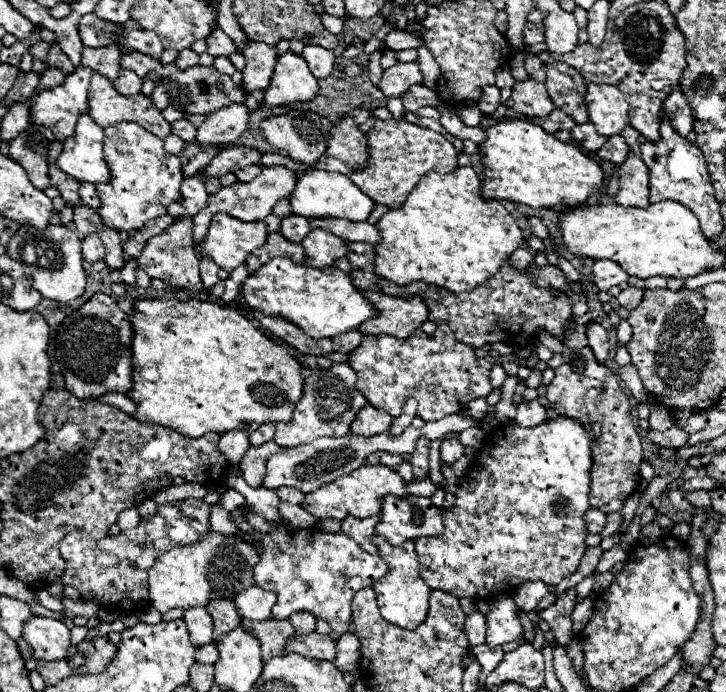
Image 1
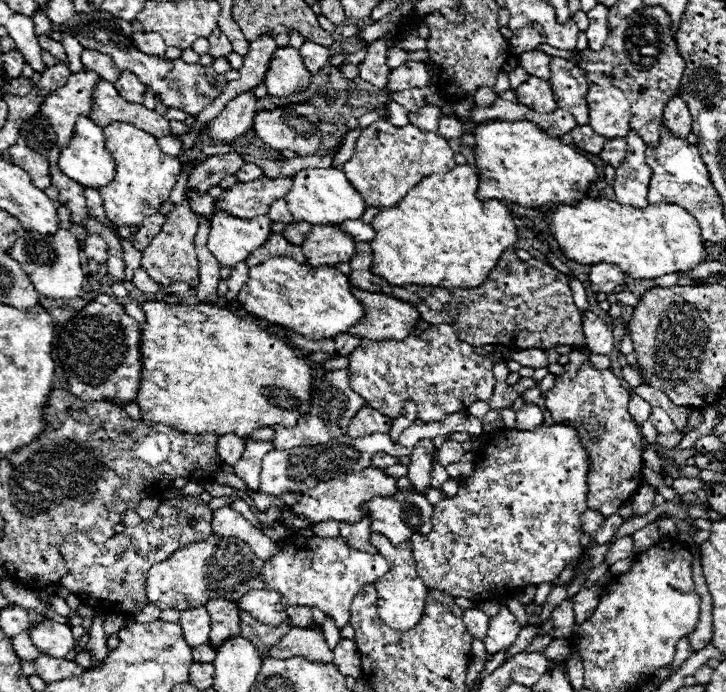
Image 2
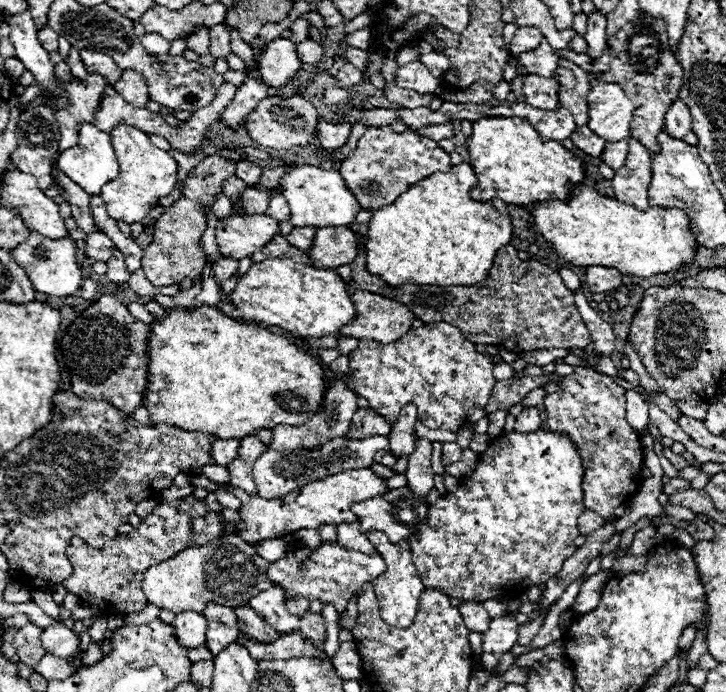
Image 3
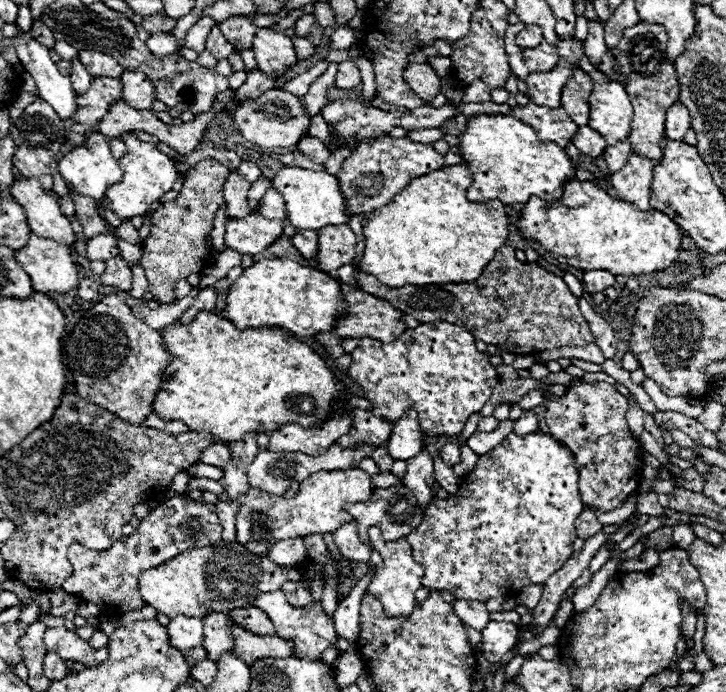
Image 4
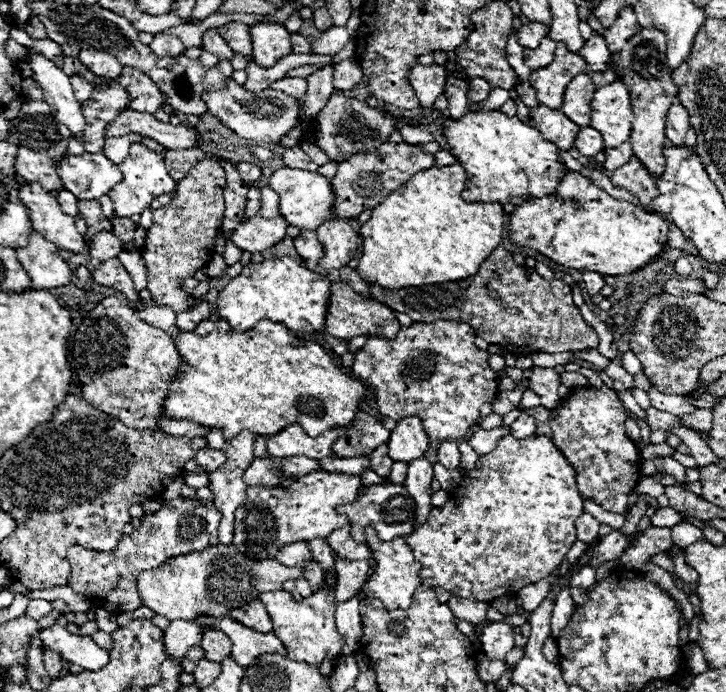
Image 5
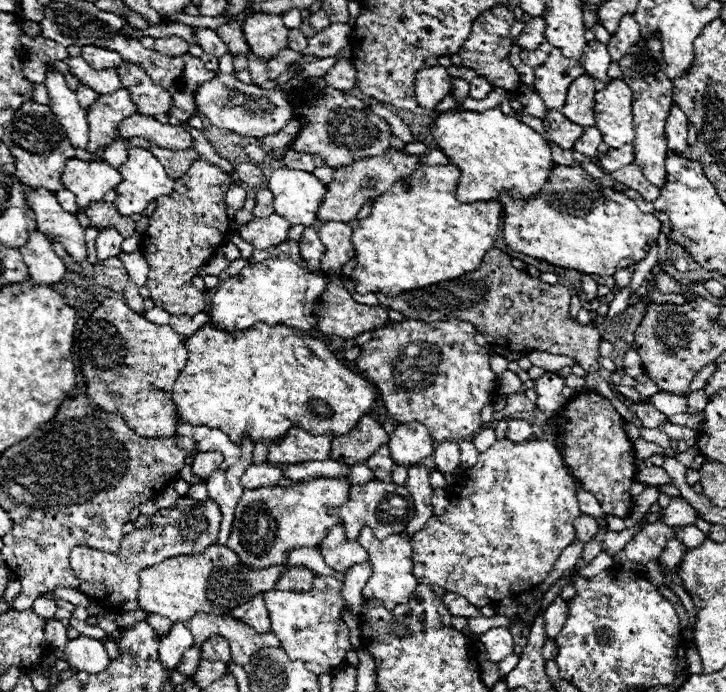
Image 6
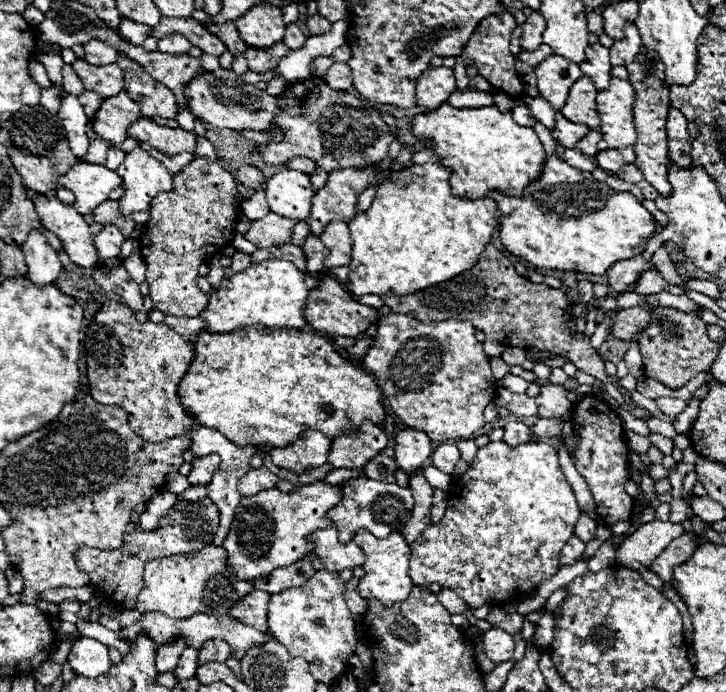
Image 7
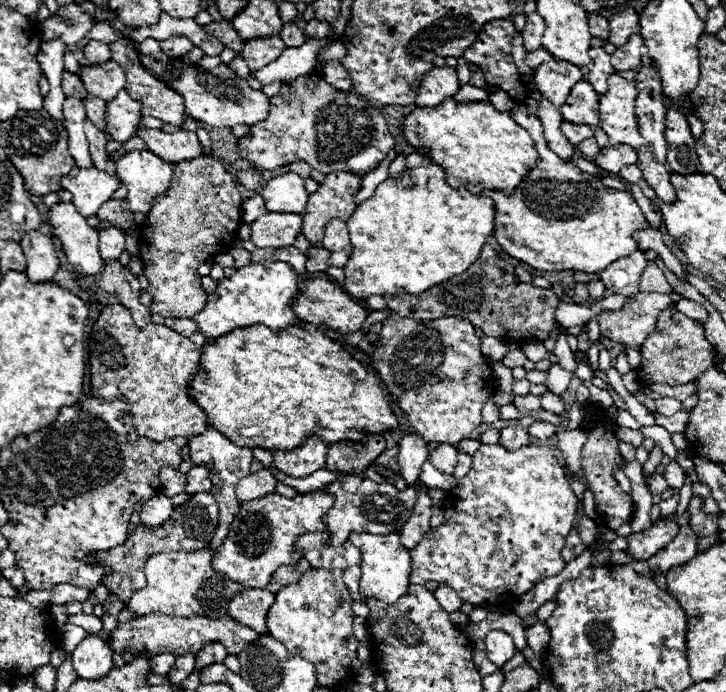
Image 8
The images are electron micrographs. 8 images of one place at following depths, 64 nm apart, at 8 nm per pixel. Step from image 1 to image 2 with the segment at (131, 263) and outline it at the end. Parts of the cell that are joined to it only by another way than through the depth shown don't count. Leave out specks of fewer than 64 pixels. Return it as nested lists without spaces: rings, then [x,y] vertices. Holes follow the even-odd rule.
[[[118,236],[120,244],[122,244],[122,250],[124,250],[124,263],[125,263],[125,281],[131,281],[134,275],[134,272],[140,268],[140,252],[132,246],[130,240]]]

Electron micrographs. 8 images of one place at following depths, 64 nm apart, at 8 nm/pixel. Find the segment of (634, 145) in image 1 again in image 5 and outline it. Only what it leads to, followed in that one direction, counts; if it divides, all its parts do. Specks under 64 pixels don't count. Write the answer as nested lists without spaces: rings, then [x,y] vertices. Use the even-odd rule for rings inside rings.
[[[636,158],[630,160],[630,164],[624,164],[622,170],[612,172],[610,180],[614,186],[620,186],[620,188],[634,192],[644,206],[648,206],[658,196],[658,188],[656,188],[654,178],[648,176],[646,168]]]

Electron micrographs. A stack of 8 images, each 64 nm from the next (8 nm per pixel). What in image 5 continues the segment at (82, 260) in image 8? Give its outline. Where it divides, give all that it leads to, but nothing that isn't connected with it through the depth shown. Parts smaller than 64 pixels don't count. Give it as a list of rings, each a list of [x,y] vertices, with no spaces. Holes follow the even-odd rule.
[[[38,182],[24,184],[20,188],[20,200],[28,206],[30,220],[36,232],[72,254],[84,252],[84,236],[76,230],[74,218],[64,214],[56,198],[42,190]]]

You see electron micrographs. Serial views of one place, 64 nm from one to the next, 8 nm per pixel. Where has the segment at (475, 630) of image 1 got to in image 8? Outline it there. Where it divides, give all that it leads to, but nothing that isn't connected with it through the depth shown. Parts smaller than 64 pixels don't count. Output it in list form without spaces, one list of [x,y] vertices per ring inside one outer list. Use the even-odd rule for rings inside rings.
[[[438,584],[438,588],[434,590],[434,598],[438,600],[438,604],[446,610],[446,612],[456,612],[462,606],[460,596],[446,584]]]

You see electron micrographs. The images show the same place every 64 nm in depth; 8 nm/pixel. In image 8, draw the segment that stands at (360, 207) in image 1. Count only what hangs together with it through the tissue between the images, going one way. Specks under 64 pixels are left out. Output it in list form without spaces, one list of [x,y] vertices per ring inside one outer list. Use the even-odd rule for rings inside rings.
[[[294,172],[280,174],[268,180],[266,186],[260,190],[260,196],[264,198],[268,212],[302,214],[306,208],[306,200],[308,200],[304,178],[300,178]]]

